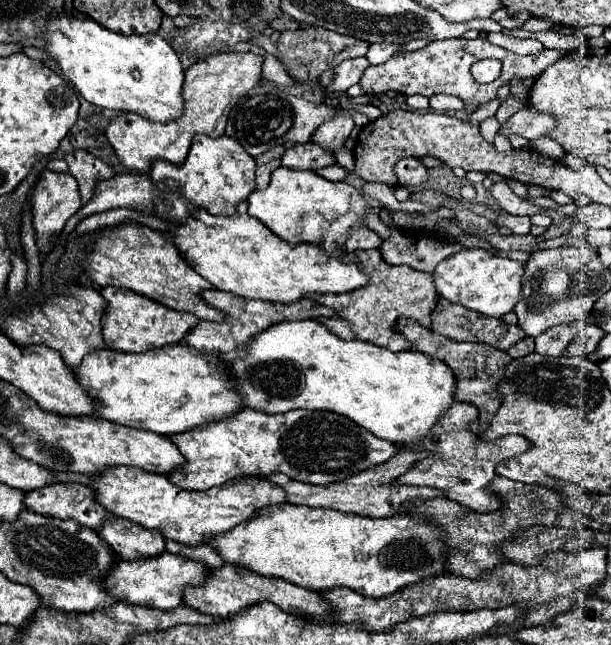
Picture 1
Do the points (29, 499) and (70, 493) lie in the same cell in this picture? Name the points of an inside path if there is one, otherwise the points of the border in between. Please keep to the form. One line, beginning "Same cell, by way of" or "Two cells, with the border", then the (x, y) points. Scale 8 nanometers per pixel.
Same cell, by way of (44, 501), (53, 489)

